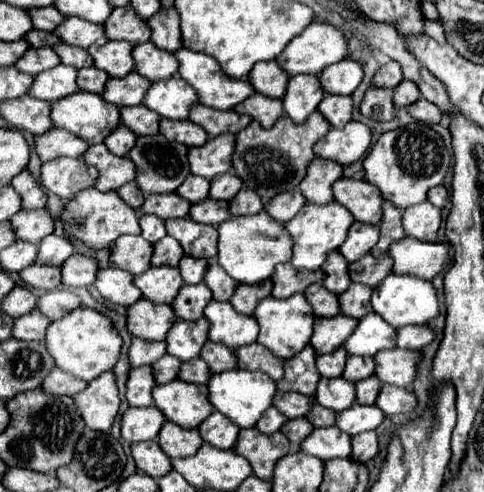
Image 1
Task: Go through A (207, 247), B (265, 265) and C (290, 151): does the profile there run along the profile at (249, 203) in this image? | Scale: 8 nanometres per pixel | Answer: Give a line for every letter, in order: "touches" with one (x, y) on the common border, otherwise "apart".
A: apart
B: touches (246, 215)
C: touches (255, 192)

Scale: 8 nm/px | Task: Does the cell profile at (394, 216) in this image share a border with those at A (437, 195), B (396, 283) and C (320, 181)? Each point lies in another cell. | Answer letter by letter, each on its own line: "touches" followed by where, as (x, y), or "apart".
A: apart
B: apart
C: apart

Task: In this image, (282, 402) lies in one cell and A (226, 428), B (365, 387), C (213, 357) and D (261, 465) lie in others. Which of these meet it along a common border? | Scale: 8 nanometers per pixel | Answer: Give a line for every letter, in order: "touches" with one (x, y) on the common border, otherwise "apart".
A: apart
B: apart
C: apart
D: apart

